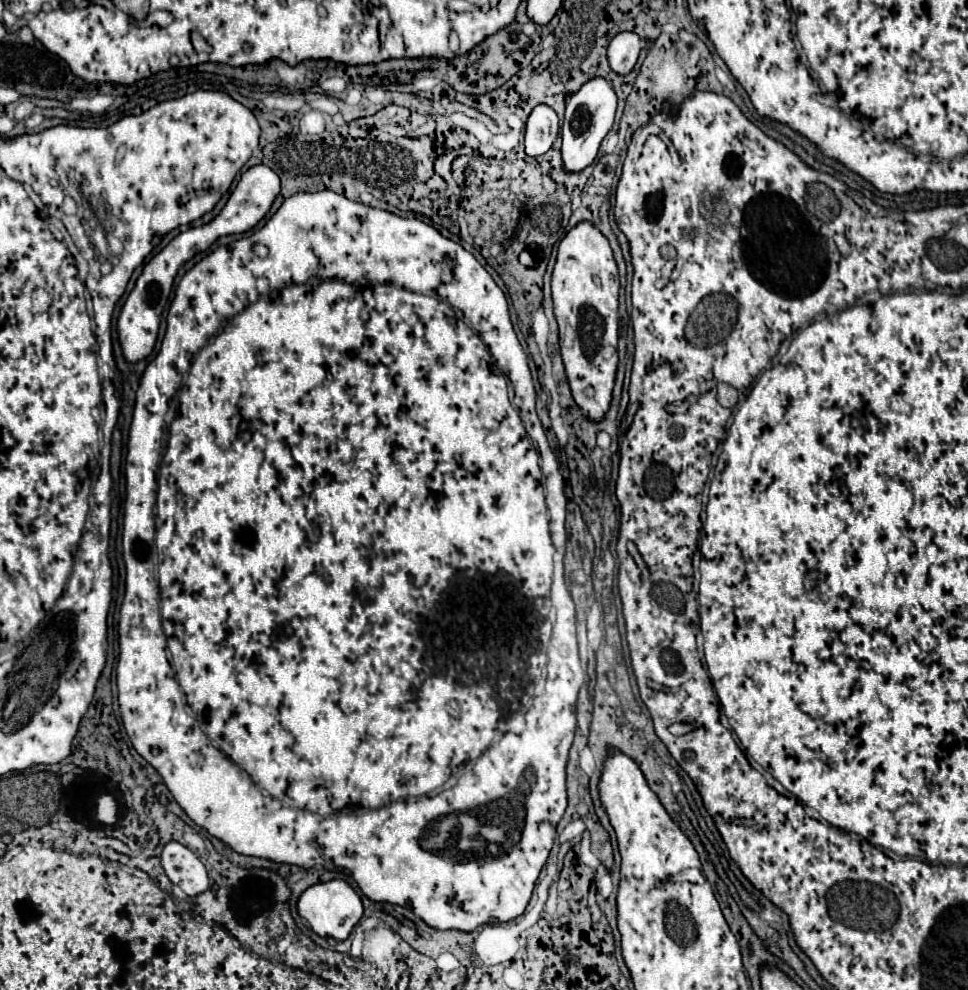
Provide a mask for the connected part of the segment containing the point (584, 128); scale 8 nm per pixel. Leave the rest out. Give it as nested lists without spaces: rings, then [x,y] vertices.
[[[592,77],[566,101],[566,117],[562,123],[562,159],[566,171],[582,171],[598,153],[606,133],[612,129],[616,113],[616,93],[604,77]]]

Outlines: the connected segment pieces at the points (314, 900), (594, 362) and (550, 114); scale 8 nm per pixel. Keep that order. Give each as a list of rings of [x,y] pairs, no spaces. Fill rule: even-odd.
[[[332,879],[328,883],[318,883],[306,889],[298,901],[298,913],[310,923],[312,931],[316,931],[320,937],[334,937],[338,941],[344,941],[354,929],[354,925],[360,921],[364,909],[360,895],[346,881]]]
[[[580,221],[558,245],[556,265],[552,271],[552,299],[560,327],[560,349],[566,377],[574,401],[592,421],[604,417],[612,399],[618,353],[604,357],[602,347],[616,347],[618,343],[618,291],[618,267],[606,235],[602,235],[602,231],[598,231],[590,221]],[[586,387],[592,387],[594,395],[586,395]]]
[[[536,105],[526,123],[526,153],[538,157],[546,153],[558,137],[560,119],[556,111],[548,105]]]

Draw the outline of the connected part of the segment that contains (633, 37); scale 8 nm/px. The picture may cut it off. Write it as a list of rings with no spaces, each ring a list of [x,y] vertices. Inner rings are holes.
[[[632,31],[618,33],[608,45],[608,61],[610,61],[612,71],[618,75],[630,73],[638,61],[640,49],[642,49],[640,37],[636,33],[632,33]]]

